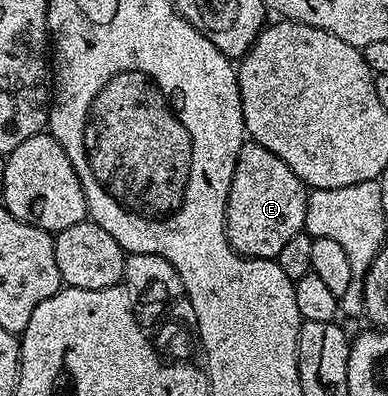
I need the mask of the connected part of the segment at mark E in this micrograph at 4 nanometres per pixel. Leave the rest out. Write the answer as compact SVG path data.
M248 141L237 156L227 197L227 239L247 258L278 259L281 248L304 229L308 187L269 148Z

